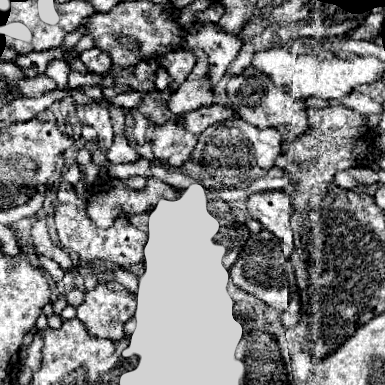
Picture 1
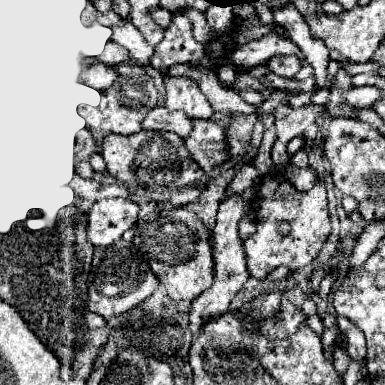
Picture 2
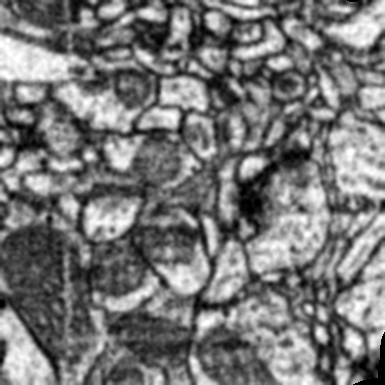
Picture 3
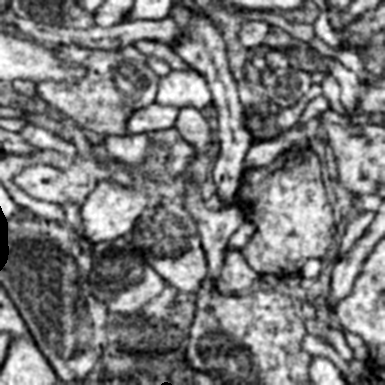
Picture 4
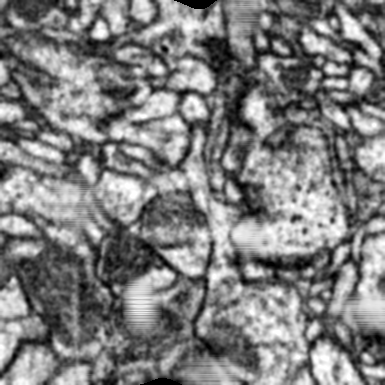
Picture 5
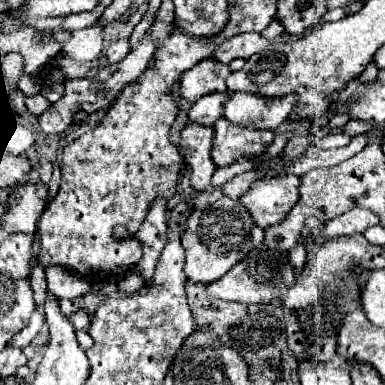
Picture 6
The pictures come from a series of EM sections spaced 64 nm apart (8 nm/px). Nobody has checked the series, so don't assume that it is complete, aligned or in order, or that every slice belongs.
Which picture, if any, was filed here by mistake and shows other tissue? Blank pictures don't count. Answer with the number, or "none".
none

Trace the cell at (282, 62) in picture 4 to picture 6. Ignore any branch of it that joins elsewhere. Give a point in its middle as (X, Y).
(118, 50)

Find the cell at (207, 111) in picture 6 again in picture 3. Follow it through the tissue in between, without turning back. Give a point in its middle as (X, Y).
(201, 133)

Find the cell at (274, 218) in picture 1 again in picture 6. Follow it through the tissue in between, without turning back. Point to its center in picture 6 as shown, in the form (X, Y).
(268, 200)

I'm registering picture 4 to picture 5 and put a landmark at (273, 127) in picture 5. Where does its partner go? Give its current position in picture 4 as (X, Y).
(265, 137)

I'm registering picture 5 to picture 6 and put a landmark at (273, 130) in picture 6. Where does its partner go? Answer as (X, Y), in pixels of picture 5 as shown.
(103, 140)

